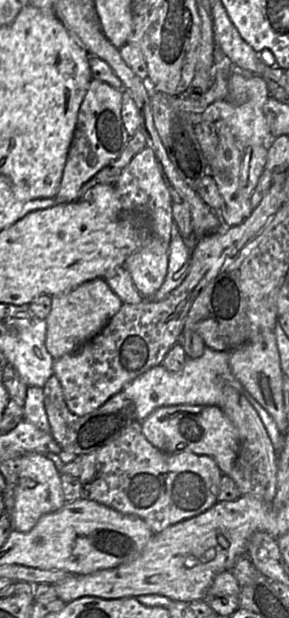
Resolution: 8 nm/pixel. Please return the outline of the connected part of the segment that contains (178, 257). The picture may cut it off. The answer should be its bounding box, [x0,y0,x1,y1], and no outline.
[152,221,192,301]

